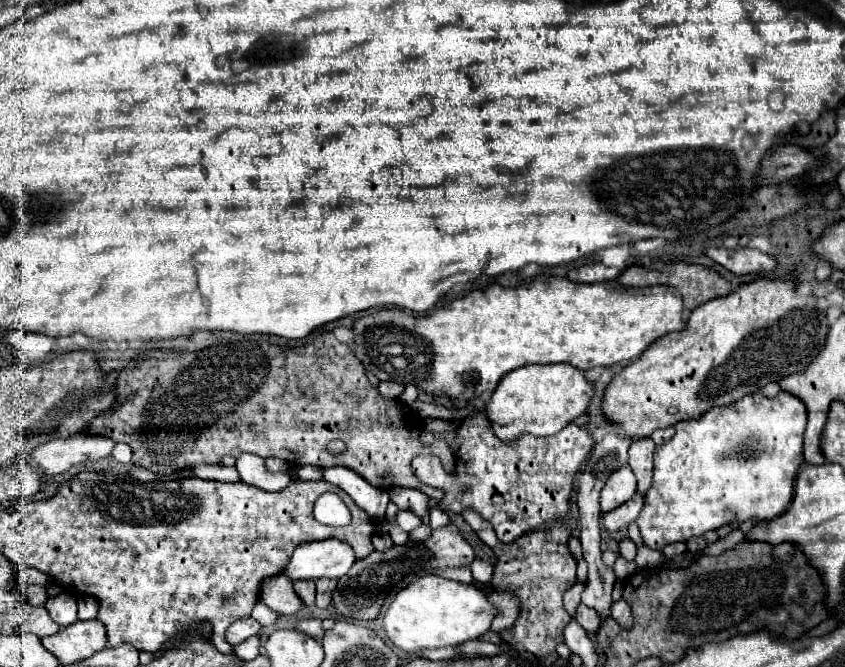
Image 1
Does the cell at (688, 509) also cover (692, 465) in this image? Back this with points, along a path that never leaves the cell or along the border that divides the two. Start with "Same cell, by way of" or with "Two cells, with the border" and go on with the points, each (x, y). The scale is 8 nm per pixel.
Same cell, by way of (691, 504)

